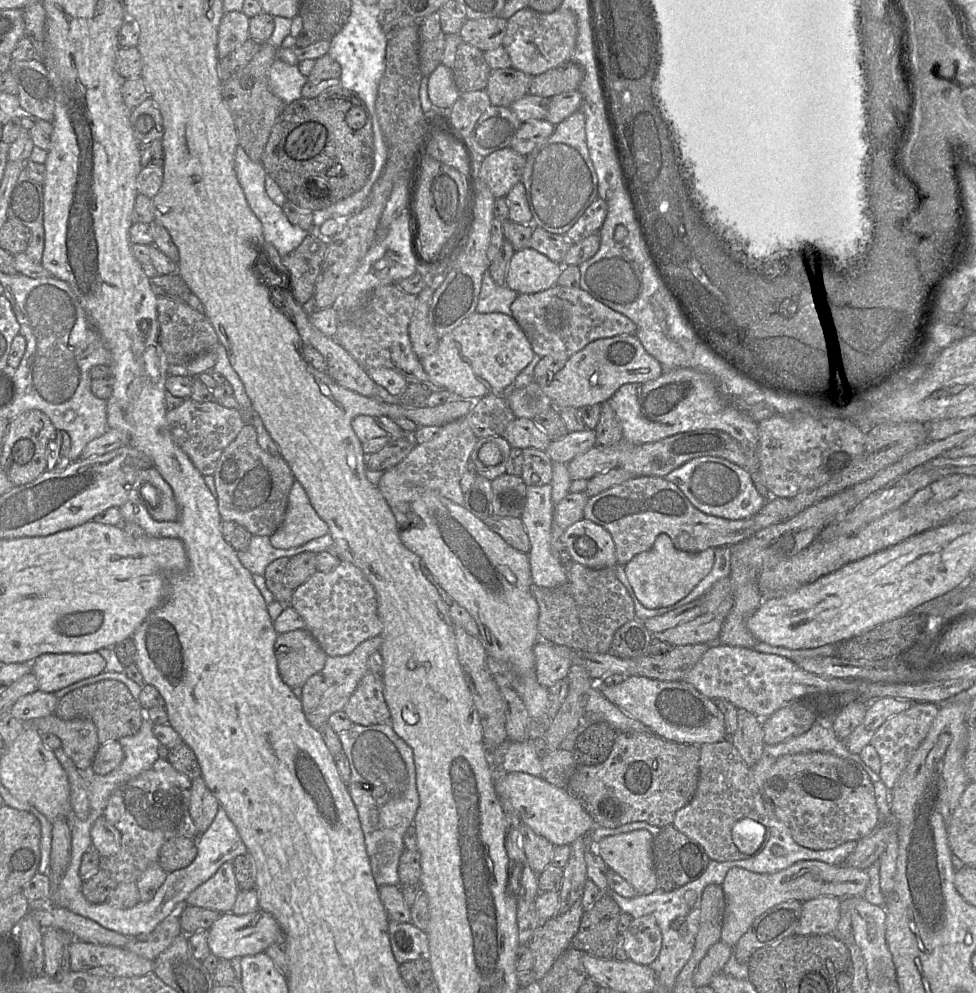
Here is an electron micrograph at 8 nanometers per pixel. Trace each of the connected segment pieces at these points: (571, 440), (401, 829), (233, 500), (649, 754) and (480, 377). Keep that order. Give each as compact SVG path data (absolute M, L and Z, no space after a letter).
M585 429L567 433L564 437L550 441L545 453L552 462L567 464L576 456L596 446L595 430Z
M390 723L369 726L353 724L348 730L343 730L337 734L350 767L350 778L345 784L358 812L375 883L378 887L399 885L398 865L400 856L405 850L404 833L409 826L413 825L419 806L413 751L394 732Z
M246 423L237 437L223 450L213 474L218 508L223 521L233 521L244 526L252 535L271 536L284 521L288 499L295 477L282 457L275 457L258 444L258 433L251 423Z
M618 732L607 759L596 765L578 766L566 790L578 800L595 823L595 827L617 828L627 823L646 822L663 828L671 825L676 812L692 800L699 781L700 747L672 742L649 732Z
M474 312L452 332L442 337L436 351L420 359L420 362L433 383L463 399L476 401L487 395L502 394L502 391L531 362L534 355L527 336L512 316L496 312Z

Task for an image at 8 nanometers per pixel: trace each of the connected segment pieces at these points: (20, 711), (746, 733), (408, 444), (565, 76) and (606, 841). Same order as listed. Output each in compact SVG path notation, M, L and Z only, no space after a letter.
M36 690L19 698L9 713L22 722L31 722L54 714L57 702L54 693Z
M740 708L737 712L738 726L730 740L752 768L759 761L765 745L762 719L745 709Z
M414 433L405 437L390 440L379 452L366 456L366 466L370 471L385 471L397 466L416 447Z
M569 60L542 74L533 76L529 87L529 94L551 98L562 92L578 89L582 78L582 68Z
M645 829L601 839L596 850L609 869L624 878L638 895L648 895L657 886L652 860L652 834Z

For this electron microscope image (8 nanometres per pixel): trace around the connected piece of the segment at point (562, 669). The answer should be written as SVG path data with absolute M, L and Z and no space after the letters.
M539 640L533 652L539 684L549 688L568 676L574 653L570 648Z

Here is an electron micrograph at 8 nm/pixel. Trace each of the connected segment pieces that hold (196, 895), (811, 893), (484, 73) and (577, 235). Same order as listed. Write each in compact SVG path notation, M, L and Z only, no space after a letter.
M227 861L219 867L211 878L189 894L186 899L186 905L211 909L221 914L232 912L239 891L233 862Z
M818 860L797 861L783 870L770 874L733 867L727 871L721 884L725 896L725 909L720 940L733 948L753 921L778 903L791 900L804 902L820 896L834 896L840 899L863 896L868 884L867 870L830 865Z
M464 41L457 48L452 70L460 93L485 90L491 72L484 59L484 52Z
M597 197L577 222L567 231L564 235L565 238L571 244L576 244L595 234L602 227L607 212L607 203L603 199Z

